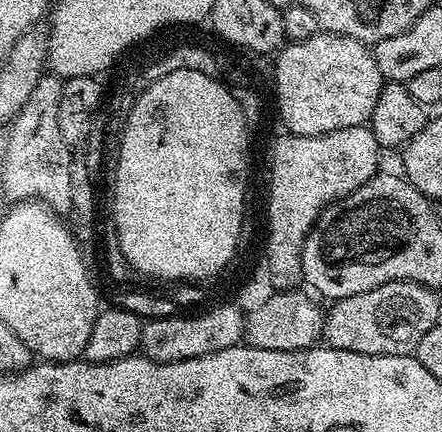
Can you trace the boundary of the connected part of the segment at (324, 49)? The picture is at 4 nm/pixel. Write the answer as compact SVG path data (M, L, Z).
M319 33L308 41L287 42L276 58L272 91L278 94L278 111L289 134L327 135L369 124L384 80L367 44L347 35Z

